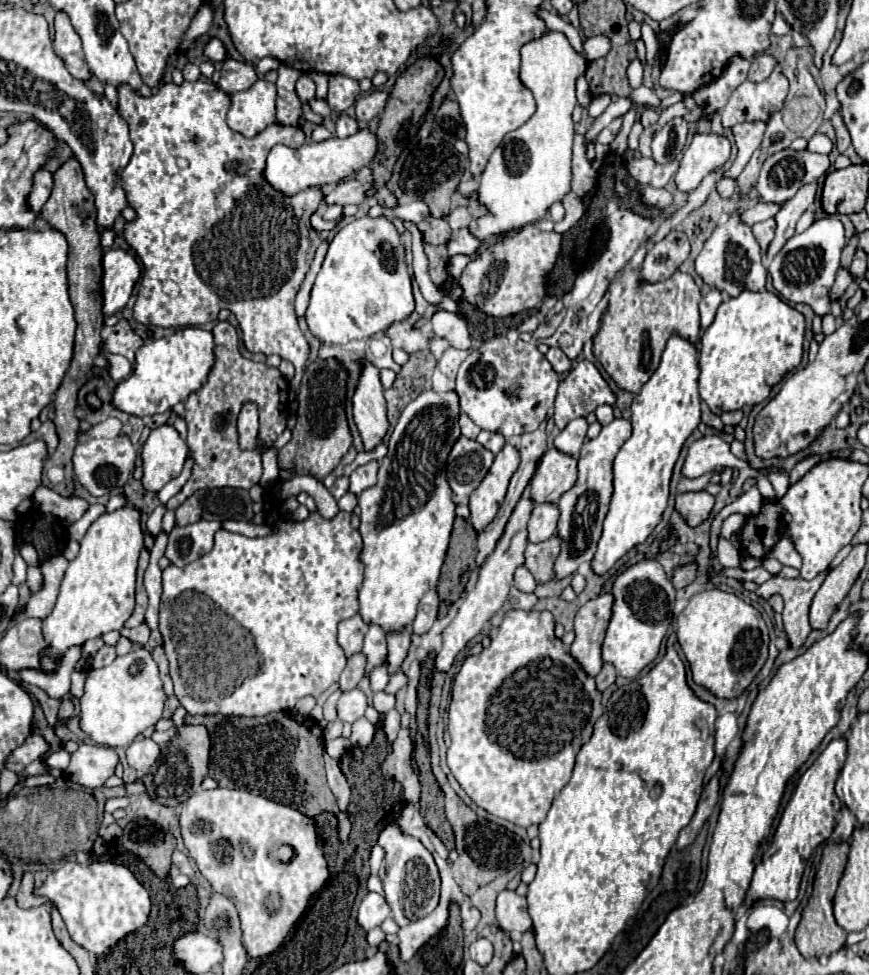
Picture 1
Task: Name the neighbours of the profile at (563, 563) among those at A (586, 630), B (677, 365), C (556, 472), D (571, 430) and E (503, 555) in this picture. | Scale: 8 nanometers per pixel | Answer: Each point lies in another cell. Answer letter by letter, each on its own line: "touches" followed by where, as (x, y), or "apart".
A: apart
B: touches (612, 489)
C: touches (574, 483)
D: touches (581, 447)
E: apart

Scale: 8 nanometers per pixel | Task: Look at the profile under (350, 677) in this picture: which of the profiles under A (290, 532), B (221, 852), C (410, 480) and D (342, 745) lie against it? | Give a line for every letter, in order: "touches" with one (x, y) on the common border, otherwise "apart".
A: touches (343, 669)
B: apart
C: apart
D: apart

